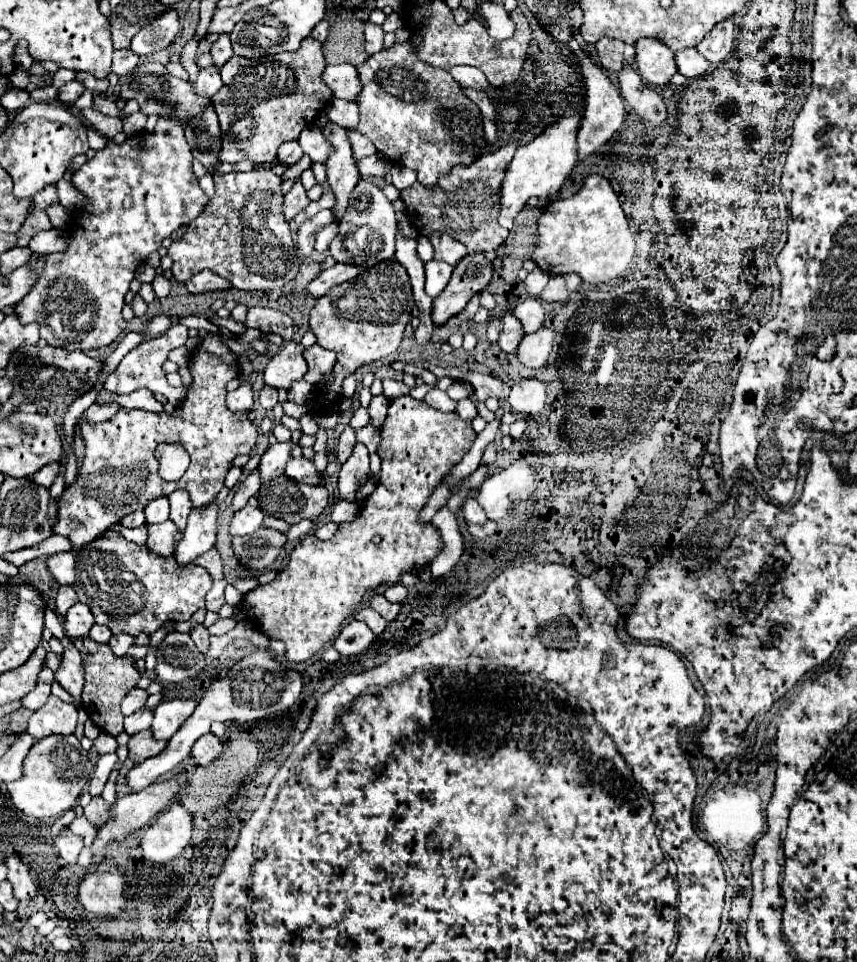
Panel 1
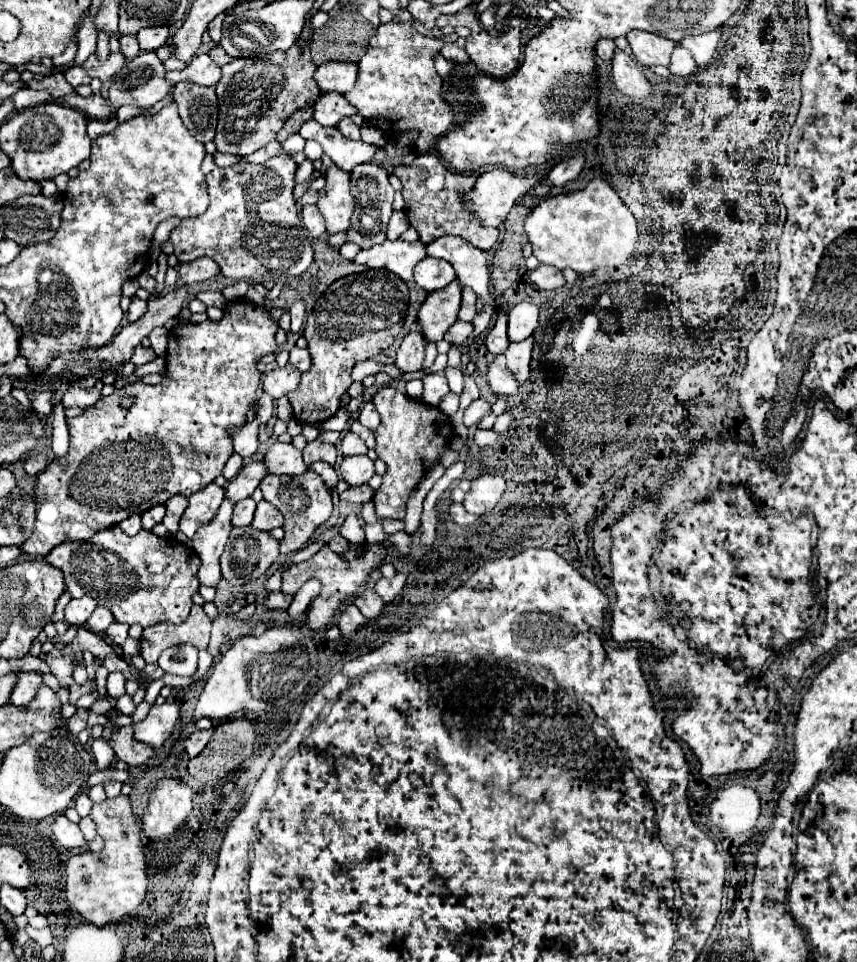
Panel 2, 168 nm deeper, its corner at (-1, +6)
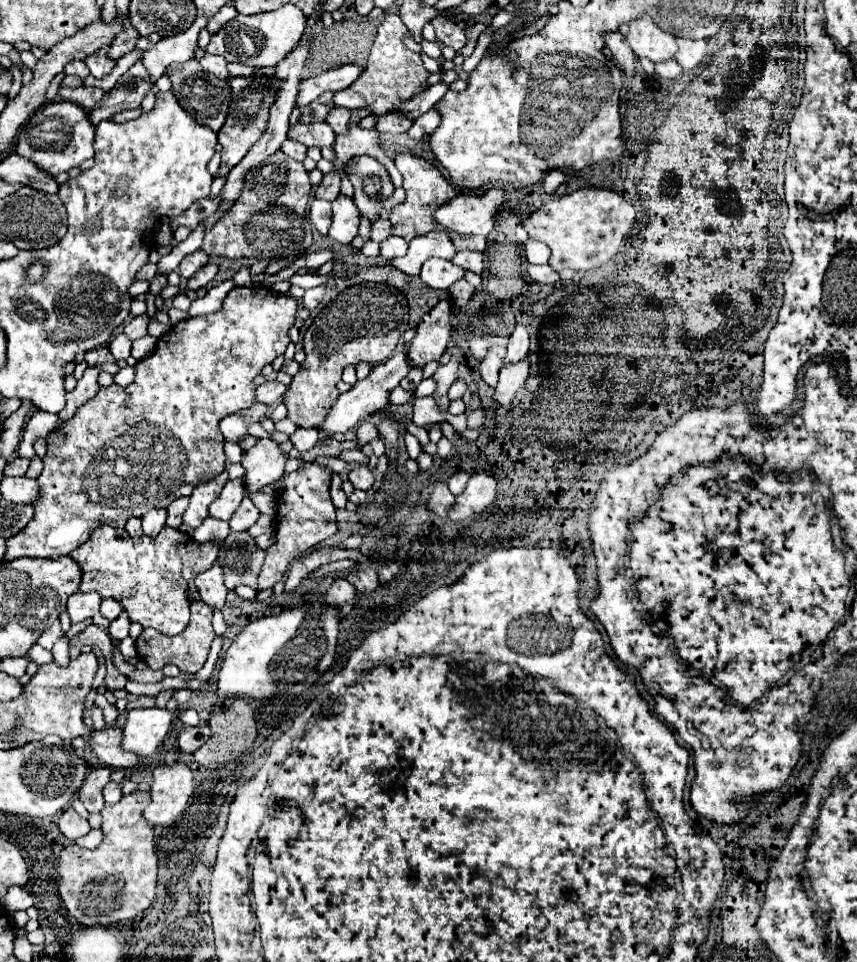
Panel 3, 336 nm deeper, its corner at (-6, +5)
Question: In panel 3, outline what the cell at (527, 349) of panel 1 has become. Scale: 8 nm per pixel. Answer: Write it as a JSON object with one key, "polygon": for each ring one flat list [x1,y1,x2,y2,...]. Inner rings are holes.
{"polygon":[[520,361,520,363,514,363,514,365,508,365,500,371,500,377,498,377,498,385,494,389,494,403,498,407,506,407,512,397,516,395,516,391,524,385,528,377,528,361]]}

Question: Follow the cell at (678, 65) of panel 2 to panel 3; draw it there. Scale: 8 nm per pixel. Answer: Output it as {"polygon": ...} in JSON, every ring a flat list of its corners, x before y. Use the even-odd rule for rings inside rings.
{"polygon":[[668,59,668,61,656,63,656,65,654,65,654,71,656,71,656,75,660,75,660,77,664,77,664,79,676,79,676,77,682,73,682,67,676,65,676,61]]}

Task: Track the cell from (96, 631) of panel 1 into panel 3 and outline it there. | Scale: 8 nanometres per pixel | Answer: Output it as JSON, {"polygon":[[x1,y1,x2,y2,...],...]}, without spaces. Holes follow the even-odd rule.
{"polygon":[[102,599,102,615,106,619,114,621,122,611,124,611,124,607,120,605,120,601,116,601,116,599]]}

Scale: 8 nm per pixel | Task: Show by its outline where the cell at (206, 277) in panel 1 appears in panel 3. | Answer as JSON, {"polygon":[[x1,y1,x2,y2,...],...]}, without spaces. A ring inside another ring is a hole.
{"polygon":[[194,251,194,253,190,253,188,257,182,259,182,263,180,263,180,267,178,267,178,273,180,273,182,277,190,279,190,277,192,277,200,267,204,267,208,261,210,261,210,257,208,257,204,251]]}

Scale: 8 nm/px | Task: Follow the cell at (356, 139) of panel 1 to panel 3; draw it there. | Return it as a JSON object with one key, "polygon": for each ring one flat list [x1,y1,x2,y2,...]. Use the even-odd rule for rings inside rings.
{"polygon":[[334,107,332,113,328,113,328,125,334,129,334,133,344,133,348,131,348,121,350,121,350,111,342,107]]}

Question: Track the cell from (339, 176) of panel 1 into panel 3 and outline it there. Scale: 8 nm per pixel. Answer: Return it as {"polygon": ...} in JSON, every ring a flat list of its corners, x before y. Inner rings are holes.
{"polygon":[[344,195,334,199,332,207,334,207,334,215,328,235,338,243,350,243,358,235,358,221,360,221,358,207,350,197]]}

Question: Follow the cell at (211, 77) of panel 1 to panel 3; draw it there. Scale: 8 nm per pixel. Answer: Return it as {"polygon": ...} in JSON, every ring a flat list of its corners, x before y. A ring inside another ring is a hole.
{"polygon":[[204,53,204,57,200,59,200,65,206,73,212,73,212,75,218,75,222,79,228,79,228,61,220,55,210,55,210,53]]}

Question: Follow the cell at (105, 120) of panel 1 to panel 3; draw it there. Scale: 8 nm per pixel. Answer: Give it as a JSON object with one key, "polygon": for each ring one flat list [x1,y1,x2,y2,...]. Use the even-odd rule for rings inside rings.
{"polygon":[[82,85,82,87,78,87,78,89,60,87,58,95,60,95,60,99,72,101,72,103,84,107,84,109,92,109,94,103,100,101,100,99,106,95,106,91,102,91,102,89,98,89,98,87,86,87,86,85]]}

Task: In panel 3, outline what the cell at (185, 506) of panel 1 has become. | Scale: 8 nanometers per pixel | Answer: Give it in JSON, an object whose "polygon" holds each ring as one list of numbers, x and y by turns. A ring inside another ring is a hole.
{"polygon":[[188,497,176,499,176,501,168,507,168,521,166,521,166,525,178,529,178,527,182,525,182,513,186,511,186,507,188,507]]}

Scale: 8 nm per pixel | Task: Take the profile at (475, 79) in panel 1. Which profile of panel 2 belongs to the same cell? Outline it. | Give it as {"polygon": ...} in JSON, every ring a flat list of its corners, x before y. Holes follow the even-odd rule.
{"polygon":[[445,44,443,46,443,50,441,50,441,54,443,54,443,58,447,60,447,62,461,62,461,64,471,64,471,60,469,60,469,56,467,56,467,52,463,50,463,48,459,48,459,46,455,46,455,44]]}

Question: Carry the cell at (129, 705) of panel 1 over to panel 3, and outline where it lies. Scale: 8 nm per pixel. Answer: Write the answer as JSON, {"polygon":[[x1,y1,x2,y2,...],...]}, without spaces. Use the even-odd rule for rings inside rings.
{"polygon":[[96,695,96,701,94,701,94,703,102,709,102,713,104,713,104,723,106,723,106,725,112,725,112,723,116,721,116,717,118,717,116,707,110,705,110,703,104,699,104,695]]}

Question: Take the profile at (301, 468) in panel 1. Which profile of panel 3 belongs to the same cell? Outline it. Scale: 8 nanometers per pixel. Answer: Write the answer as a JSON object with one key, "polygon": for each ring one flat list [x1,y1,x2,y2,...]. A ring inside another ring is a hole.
{"polygon":[[262,437,256,441,256,445,242,453,240,465,244,467,244,489,246,495,258,493,262,487,278,481,282,477,286,463,286,453,278,449,278,445]]}

